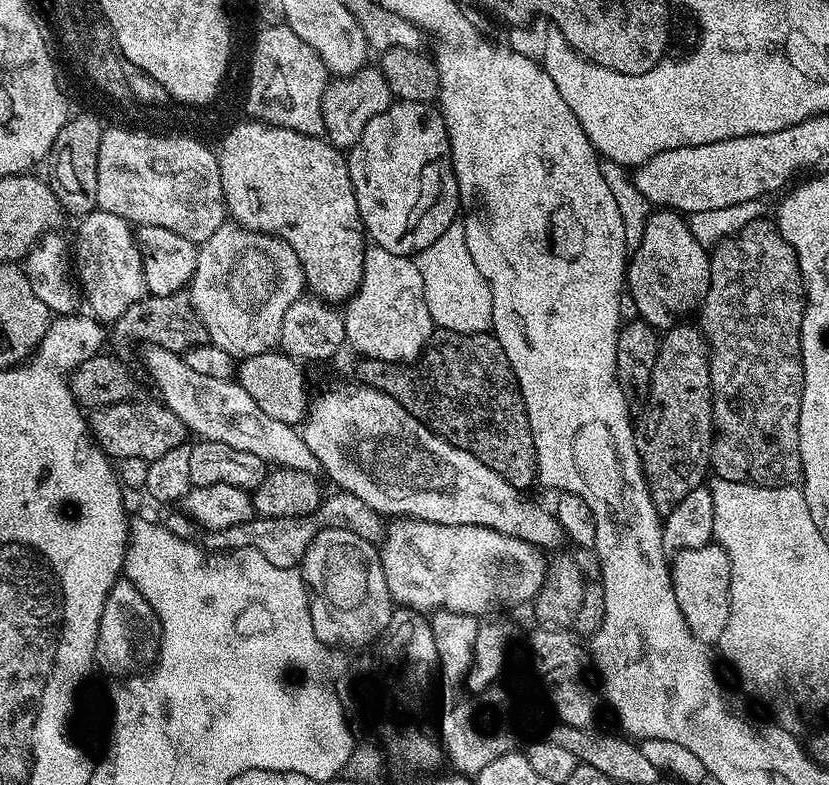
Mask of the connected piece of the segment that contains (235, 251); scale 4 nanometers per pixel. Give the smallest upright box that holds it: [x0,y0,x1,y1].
[190,222,305,361]

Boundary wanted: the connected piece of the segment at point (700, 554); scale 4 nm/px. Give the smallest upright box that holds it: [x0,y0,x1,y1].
[670,542,730,645]

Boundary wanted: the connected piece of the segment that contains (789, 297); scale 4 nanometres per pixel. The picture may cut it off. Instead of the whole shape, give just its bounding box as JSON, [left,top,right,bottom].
[698,218,806,487]

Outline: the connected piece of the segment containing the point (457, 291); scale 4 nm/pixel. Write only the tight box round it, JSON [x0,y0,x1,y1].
[415,223,492,334]

